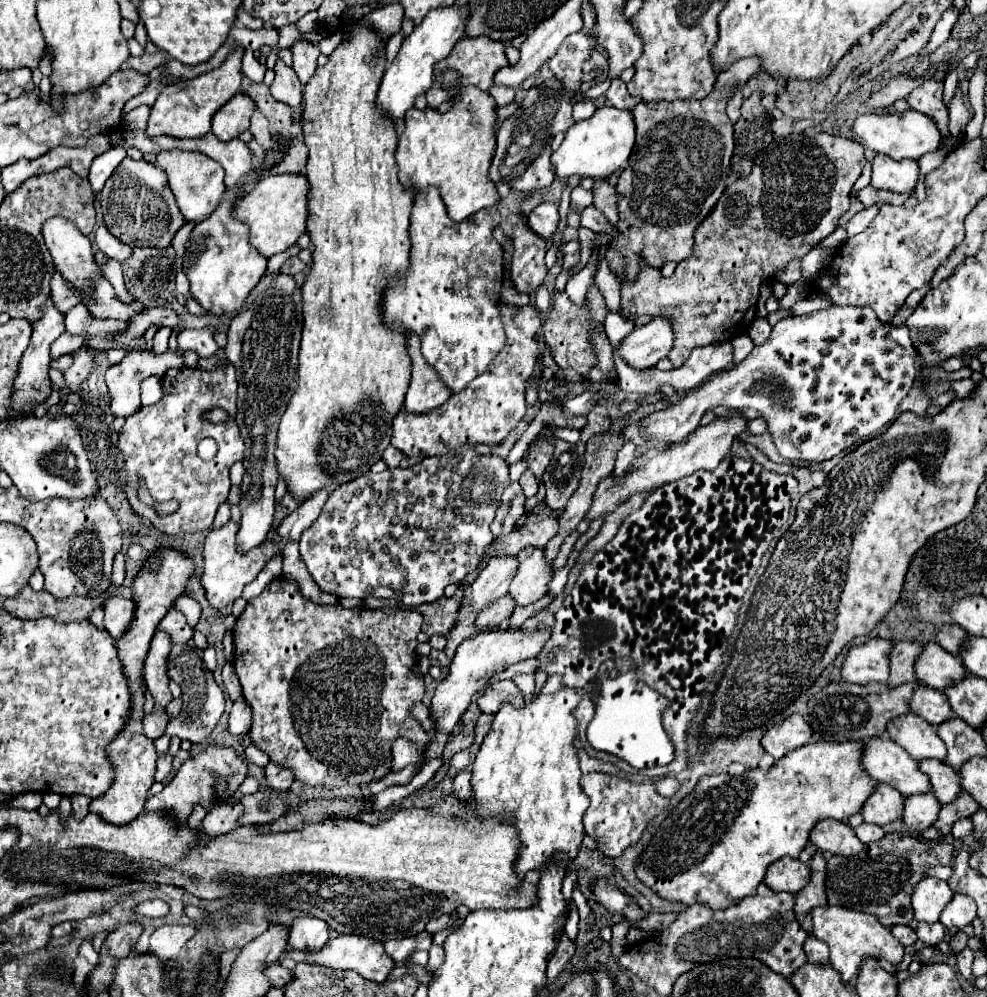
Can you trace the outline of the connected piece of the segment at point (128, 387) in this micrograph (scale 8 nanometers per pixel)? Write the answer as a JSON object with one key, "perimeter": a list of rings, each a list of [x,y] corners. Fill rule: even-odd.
{"perimeter":[[[146,348],[146,350],[132,350],[128,352],[118,364],[110,366],[106,370],[106,384],[110,388],[110,396],[112,396],[112,414],[114,416],[130,416],[134,414],[138,408],[140,408],[140,384],[148,378],[148,376],[154,376],[154,374],[164,374],[168,368],[172,366],[184,366],[184,358],[178,354],[178,352],[164,352],[164,354],[154,354],[152,348]],[[164,360],[166,360],[166,368],[164,368]]]}

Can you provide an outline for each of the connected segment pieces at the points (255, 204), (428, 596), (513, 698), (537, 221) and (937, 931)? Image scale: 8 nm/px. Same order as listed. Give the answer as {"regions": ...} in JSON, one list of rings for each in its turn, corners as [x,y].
{"regions":[[[[270,174],[262,178],[238,204],[234,216],[250,226],[250,244],[266,258],[284,252],[306,232],[310,184],[302,174]]],[[[458,448],[452,450],[444,456],[432,456],[432,458],[424,458],[420,464],[412,466],[412,468],[392,468],[392,470],[384,470],[380,474],[364,474],[348,484],[338,486],[332,496],[328,498],[328,502],[322,508],[322,514],[318,516],[318,520],[302,532],[300,538],[300,554],[312,574],[312,578],[316,580],[316,584],[326,590],[340,596],[356,596],[356,598],[368,598],[368,596],[376,596],[376,598],[388,598],[388,600],[396,600],[402,602],[408,608],[426,604],[426,602],[434,602],[444,594],[444,588],[448,584],[458,584],[470,570],[474,570],[480,562],[480,558],[484,556],[486,548],[492,544],[494,536],[490,532],[490,524],[496,516],[496,510],[500,506],[500,498],[502,498],[502,490],[504,486],[510,484],[510,476],[508,476],[508,462],[498,456],[498,454],[478,454],[474,448]]],[[[502,680],[490,684],[476,702],[482,712],[496,712],[500,710],[502,704],[512,704],[516,708],[522,708],[524,698],[512,680]]],[[[542,202],[530,216],[528,216],[528,226],[532,228],[532,232],[536,232],[538,236],[550,240],[552,234],[556,232],[560,214],[558,214],[558,206],[550,204],[550,202]]],[[[918,922],[916,926],[916,936],[920,942],[924,942],[926,946],[936,946],[940,940],[944,940],[945,927],[940,922],[928,924],[928,922]]]]}

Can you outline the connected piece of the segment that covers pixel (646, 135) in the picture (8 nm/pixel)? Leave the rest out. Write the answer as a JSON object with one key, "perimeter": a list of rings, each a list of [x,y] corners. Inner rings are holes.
{"perimeter":[[[736,86],[714,88],[704,100],[696,100],[690,104],[670,104],[666,100],[658,100],[658,102],[640,102],[634,106],[632,112],[636,120],[636,146],[616,184],[618,194],[616,230],[620,234],[610,240],[606,252],[608,268],[618,278],[620,284],[636,280],[640,272],[640,260],[644,260],[648,266],[662,268],[666,262],[678,264],[684,258],[692,256],[694,230],[714,210],[732,170],[734,124],[726,116],[726,104],[736,90],[738,90]]]}

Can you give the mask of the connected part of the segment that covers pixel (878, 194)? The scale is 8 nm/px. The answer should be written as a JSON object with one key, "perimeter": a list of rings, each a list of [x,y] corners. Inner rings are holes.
{"perimeter":[[[866,186],[858,192],[858,200],[870,208],[870,206],[882,206],[882,204],[902,204],[908,198],[908,194],[896,194],[888,190],[878,190],[872,186]]]}

